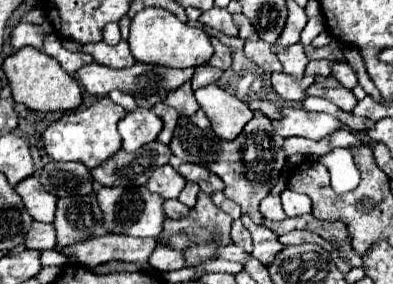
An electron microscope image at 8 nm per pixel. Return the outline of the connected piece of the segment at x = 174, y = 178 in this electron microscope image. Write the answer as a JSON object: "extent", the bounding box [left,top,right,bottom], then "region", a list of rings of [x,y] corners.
{"extent":[147,164,187,198],"region":[[[165,164],[153,172],[151,180],[147,182],[147,188],[153,194],[159,194],[161,198],[177,198],[185,184],[187,180],[179,172],[175,172],[169,164]]]}

